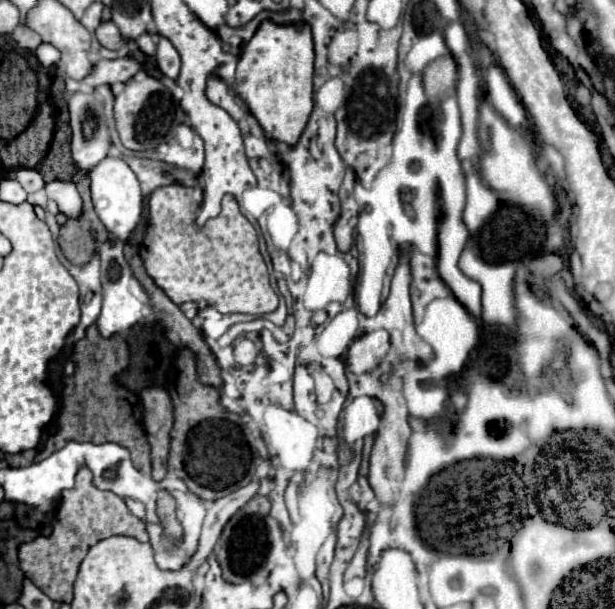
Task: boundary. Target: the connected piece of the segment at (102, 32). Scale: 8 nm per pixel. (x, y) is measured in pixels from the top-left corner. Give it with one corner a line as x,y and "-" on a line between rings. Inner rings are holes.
104,22
96,28
96,38
100,42
100,46
110,48
110,50
118,50
120,48
120,32
112,22

